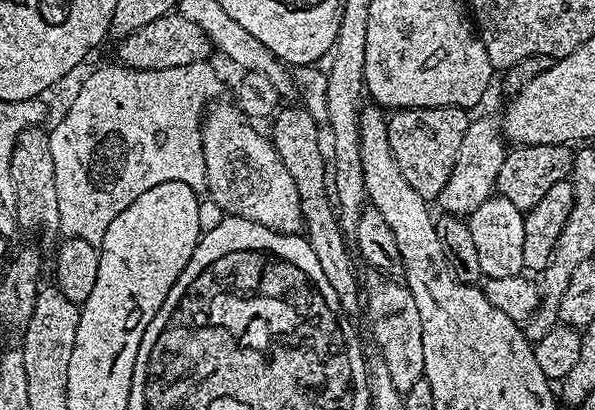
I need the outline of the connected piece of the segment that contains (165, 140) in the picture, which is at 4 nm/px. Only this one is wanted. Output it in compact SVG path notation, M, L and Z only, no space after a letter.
M208 62L161 70L132 70L129 66L113 64L94 71L69 104L64 119L48 134L50 152L54 156L60 230L67 237L81 238L99 247L110 224L114 224L114 220L118 220L118 216L122 216L142 192L150 192L150 188L158 188L158 184L167 182L190 184L190 188L197 192L203 191L208 181L202 123L206 107L219 99L219 94L220 78Z

